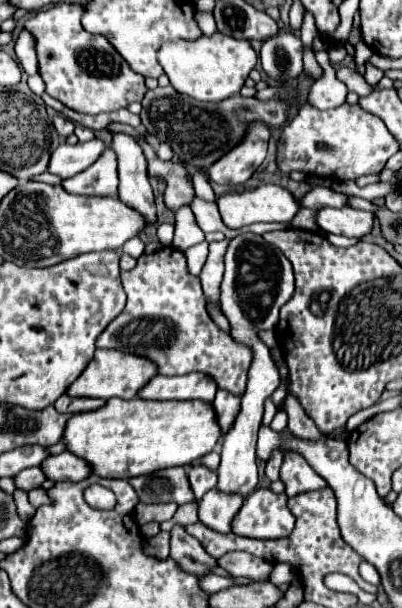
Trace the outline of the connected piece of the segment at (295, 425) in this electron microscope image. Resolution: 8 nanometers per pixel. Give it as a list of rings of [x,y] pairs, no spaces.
[[[292,393],[286,395],[284,401],[284,411],[288,413],[290,421],[288,421],[288,431],[304,441],[322,441],[324,435],[318,431],[316,423],[306,415],[306,411],[302,409],[298,397],[294,397]]]

